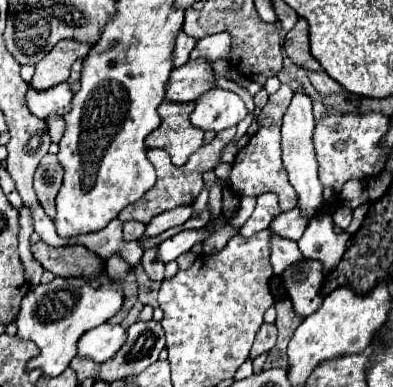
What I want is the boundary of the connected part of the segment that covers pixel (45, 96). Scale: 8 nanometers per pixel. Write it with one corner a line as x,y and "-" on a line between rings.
61,83
47,91
29,89
27,105
35,117
41,117
41,119
47,119
49,115
63,117
65,113
71,111
71,97
73,97
73,91
71,91
69,83

